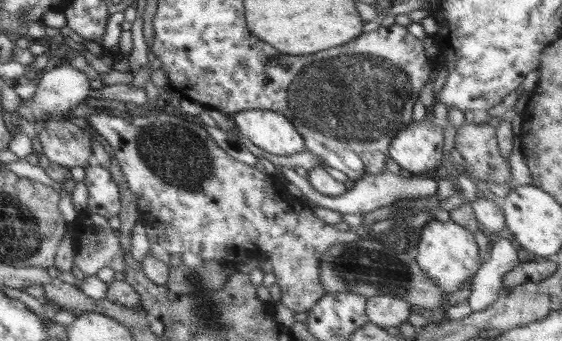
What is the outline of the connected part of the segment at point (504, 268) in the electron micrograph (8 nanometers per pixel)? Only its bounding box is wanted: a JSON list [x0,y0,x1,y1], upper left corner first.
[467,234,519,312]

